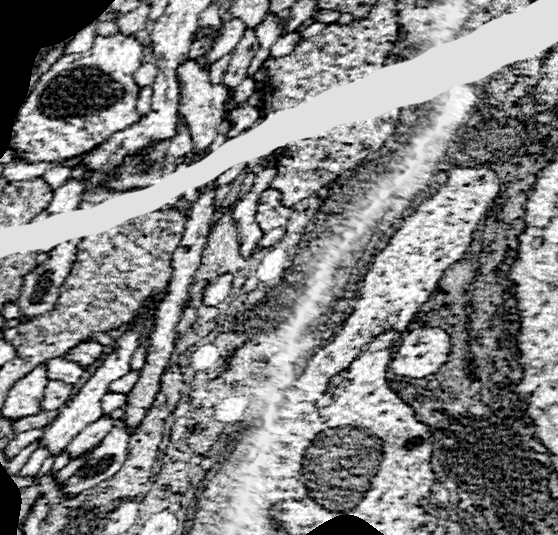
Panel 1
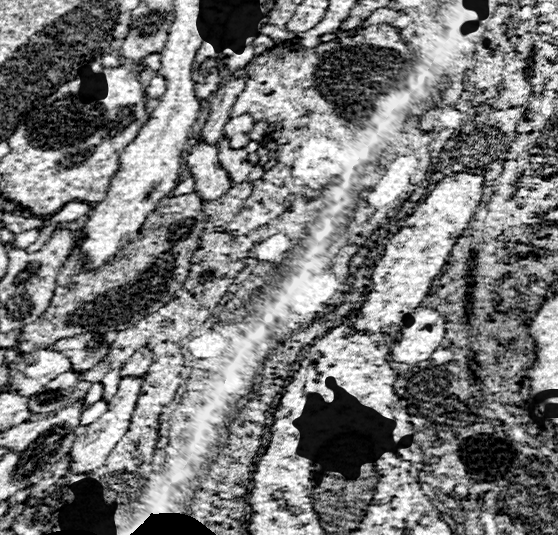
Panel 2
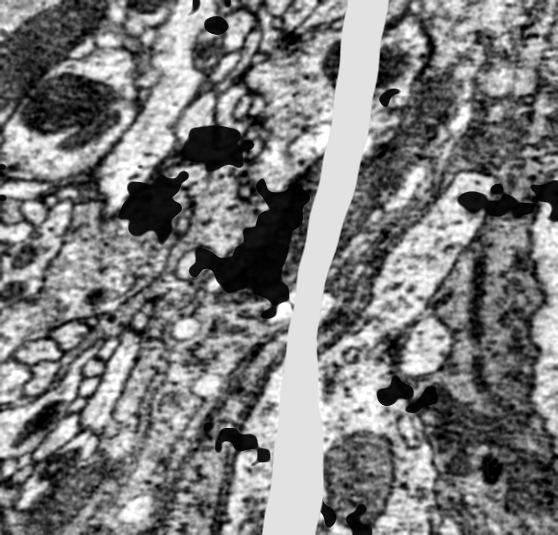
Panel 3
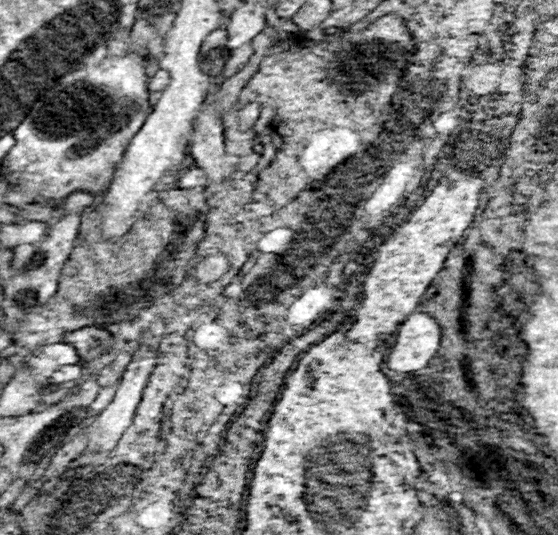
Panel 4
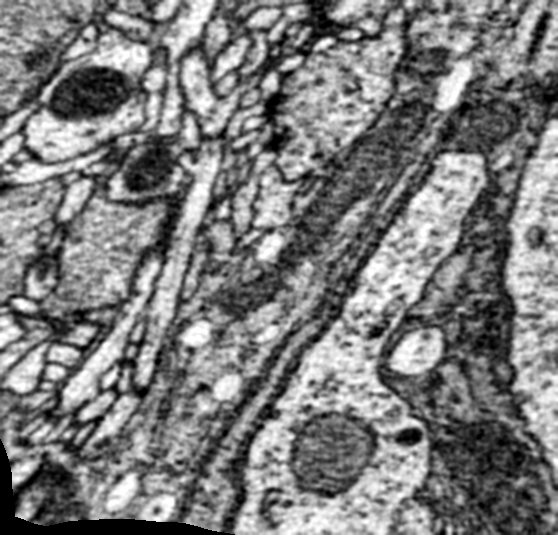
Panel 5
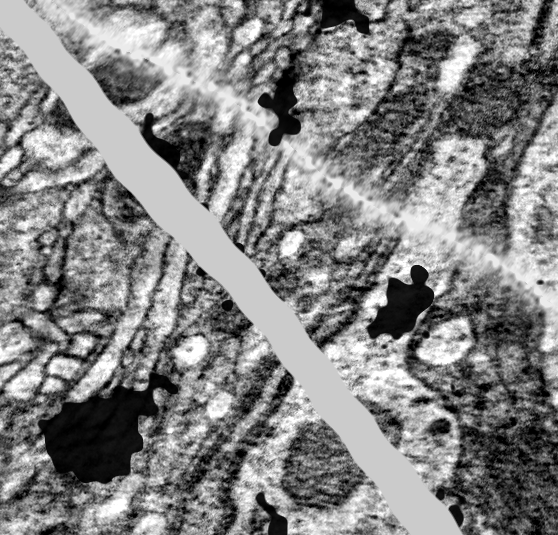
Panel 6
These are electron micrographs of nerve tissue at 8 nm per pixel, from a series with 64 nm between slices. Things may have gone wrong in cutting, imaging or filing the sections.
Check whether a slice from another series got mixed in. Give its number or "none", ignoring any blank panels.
none

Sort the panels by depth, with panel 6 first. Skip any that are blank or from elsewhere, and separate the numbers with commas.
6, 5, 1, 3, 4, 2

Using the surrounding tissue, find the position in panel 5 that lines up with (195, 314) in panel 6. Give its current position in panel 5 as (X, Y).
(199, 298)

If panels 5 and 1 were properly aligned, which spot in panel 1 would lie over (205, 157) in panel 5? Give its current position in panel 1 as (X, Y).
(198, 154)

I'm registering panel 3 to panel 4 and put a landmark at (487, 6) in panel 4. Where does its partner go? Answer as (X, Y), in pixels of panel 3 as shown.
(502, 10)

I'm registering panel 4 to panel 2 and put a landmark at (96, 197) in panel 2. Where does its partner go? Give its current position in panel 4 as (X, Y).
(101, 189)

